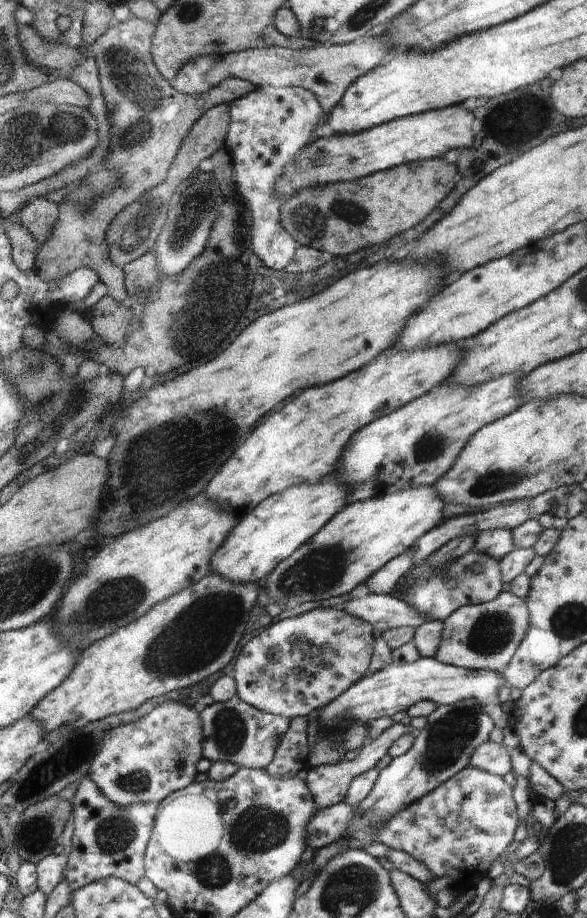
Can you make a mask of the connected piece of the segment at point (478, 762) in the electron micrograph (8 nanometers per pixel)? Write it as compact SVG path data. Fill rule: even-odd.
M488 740L474 750L470 765L504 777L512 771L509 750L510 748L503 743L496 744L496 742Z

